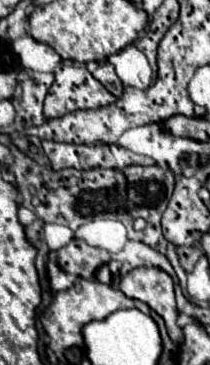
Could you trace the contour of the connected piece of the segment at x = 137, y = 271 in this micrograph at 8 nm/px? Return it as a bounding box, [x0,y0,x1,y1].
[120,266,184,344]

